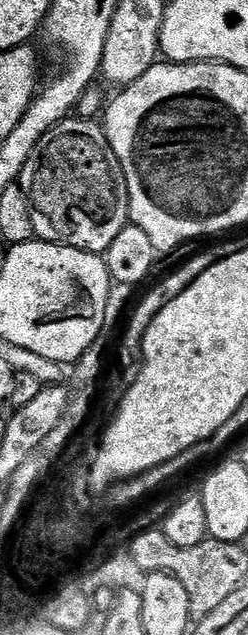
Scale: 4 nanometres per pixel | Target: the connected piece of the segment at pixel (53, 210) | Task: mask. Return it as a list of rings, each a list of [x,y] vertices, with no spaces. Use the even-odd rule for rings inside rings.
[[[93,119],[73,120],[61,121],[54,129],[47,131],[43,139],[39,139],[35,151],[31,151],[31,159],[27,159],[23,167],[19,184],[23,187],[27,203],[31,207],[33,232],[40,240],[103,255],[107,247],[111,247],[111,242],[119,236],[119,231],[123,231],[123,227],[130,224],[127,183],[123,167],[104,128]]]

